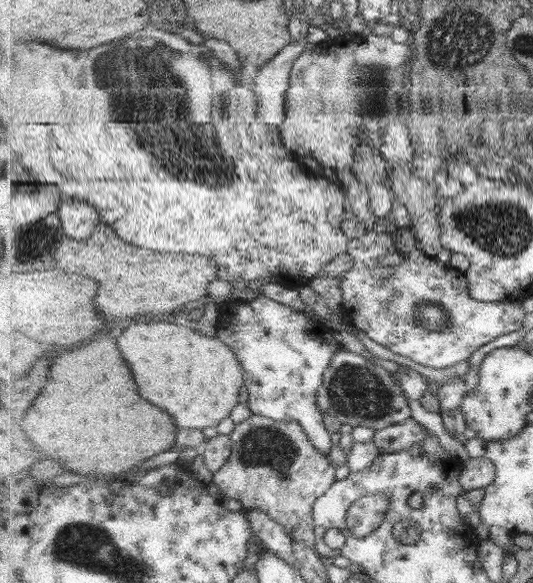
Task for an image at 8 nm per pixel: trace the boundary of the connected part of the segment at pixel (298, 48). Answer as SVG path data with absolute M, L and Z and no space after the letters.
M308 40L294 41L287 44L272 60L258 69L255 83L252 88L255 90L255 95L258 97L259 106L257 107L257 117L260 122L270 125L273 129L278 129L280 133L280 126L285 122L285 108L286 108L286 93L290 88L291 72L296 62L296 59L301 55L305 49Z

